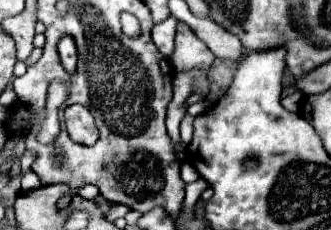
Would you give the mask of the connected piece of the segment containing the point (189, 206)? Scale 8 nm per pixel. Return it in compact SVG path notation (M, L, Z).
M197 180L197 182L193 182L193 184L187 184L185 186L185 204L183 204L183 208L187 210L185 214L193 214L191 210L193 210L193 206L197 204L197 200L199 200L199 194L203 192L207 188L207 182L205 180Z

